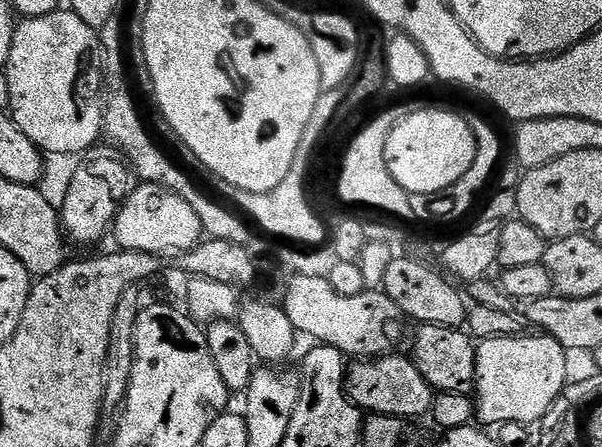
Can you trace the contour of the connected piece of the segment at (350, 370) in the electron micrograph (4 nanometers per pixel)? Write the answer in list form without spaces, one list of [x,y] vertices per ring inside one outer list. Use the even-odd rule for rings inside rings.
[[[384,355],[370,359],[355,359],[346,366],[343,390],[357,408],[368,414],[380,413],[390,417],[426,418],[431,411],[433,390],[431,384],[417,371],[410,356]]]

